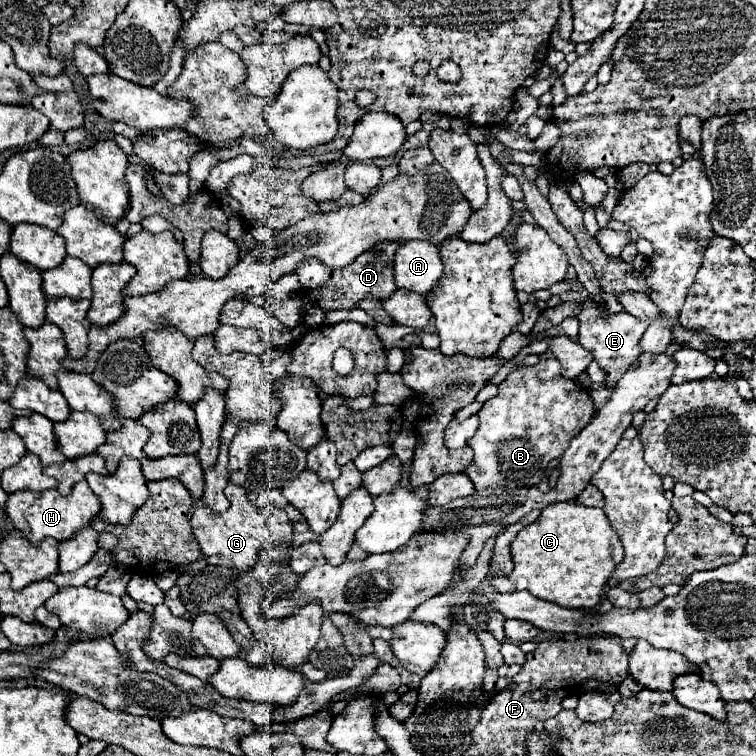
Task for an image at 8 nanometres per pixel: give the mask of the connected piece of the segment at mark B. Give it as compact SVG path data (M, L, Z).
M550 358L550 360L540 360L534 366L516 368L498 386L498 396L486 400L478 412L480 426L476 434L468 440L468 446L474 450L474 460L464 470L464 474L472 480L476 490L498 488L498 486L502 488L538 486L550 462L560 458L568 450L570 440L580 434L580 428L584 428L592 416L594 416L594 404L588 390L572 380L566 380L560 374L558 360Z

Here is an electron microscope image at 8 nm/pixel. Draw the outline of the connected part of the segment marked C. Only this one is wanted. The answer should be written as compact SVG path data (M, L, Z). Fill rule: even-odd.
M570 500L550 504L536 522L524 526L510 544L510 556L514 562L510 582L516 590L528 590L536 598L564 608L592 610L602 598L612 568L624 558L624 548L602 508L588 508Z

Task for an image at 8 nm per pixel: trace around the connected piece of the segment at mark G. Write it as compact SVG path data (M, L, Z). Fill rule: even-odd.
M228 484L224 492L230 500L230 508L224 514L214 514L210 508L202 504L200 498L194 498L196 506L194 514L190 516L190 524L208 564L226 566L236 572L248 572L256 564L258 552L262 548L268 548L272 544L276 546L280 542L292 542L292 524L282 508L252 506L246 500L246 490L236 484Z

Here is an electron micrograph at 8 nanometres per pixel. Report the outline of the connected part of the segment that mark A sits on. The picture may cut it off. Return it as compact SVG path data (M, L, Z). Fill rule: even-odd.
M424 240L400 244L394 258L394 280L398 288L426 294L442 276L442 260L438 248Z

